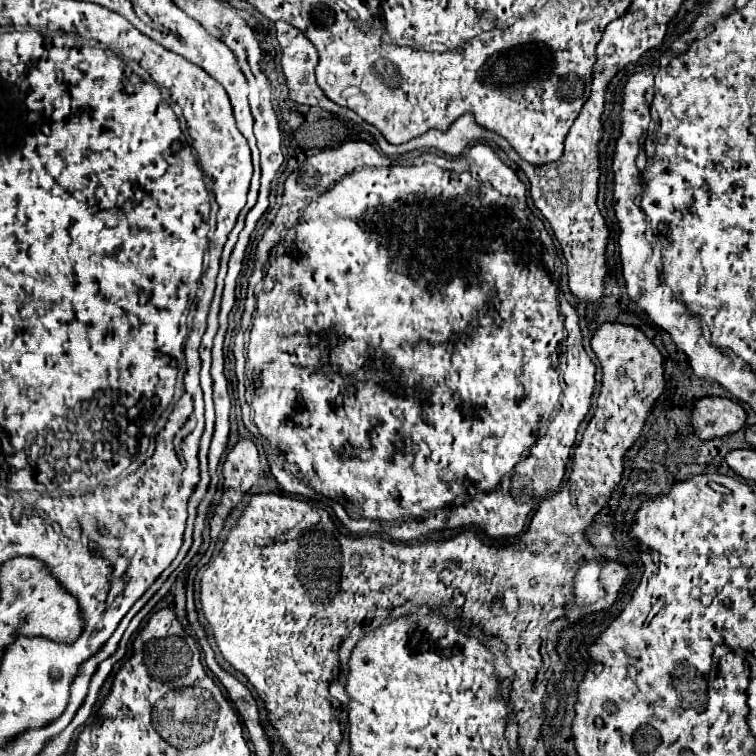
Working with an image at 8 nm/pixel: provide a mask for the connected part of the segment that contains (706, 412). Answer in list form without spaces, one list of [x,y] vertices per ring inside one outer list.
[[[702,397],[694,403],[690,425],[696,437],[712,439],[736,433],[744,427],[746,411],[726,397]]]

